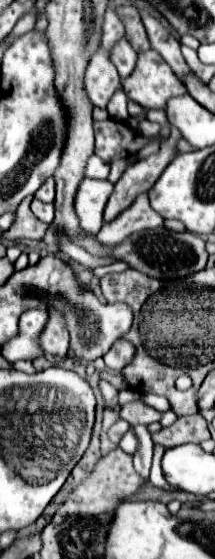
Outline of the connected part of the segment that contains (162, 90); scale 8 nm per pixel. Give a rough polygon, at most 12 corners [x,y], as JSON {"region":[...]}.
{"region":[[156,50],[138,54],[122,90],[146,110],[186,86]]}

